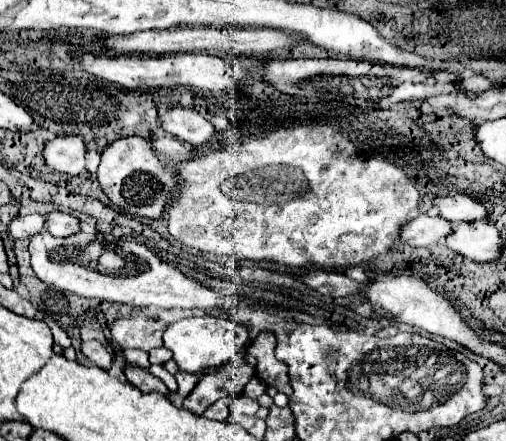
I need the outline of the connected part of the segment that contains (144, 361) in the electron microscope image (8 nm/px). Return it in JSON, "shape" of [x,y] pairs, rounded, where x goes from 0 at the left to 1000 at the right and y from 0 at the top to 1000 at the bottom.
{"shape":[[[249,791],[245,810],[249,810],[249,823],[257,823],[261,832],[285,832],[285,837],[296,832],[292,800],[281,791]]]}

